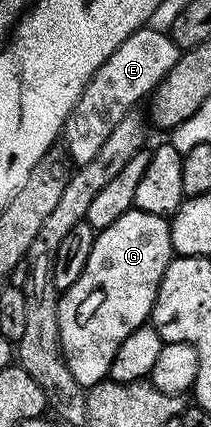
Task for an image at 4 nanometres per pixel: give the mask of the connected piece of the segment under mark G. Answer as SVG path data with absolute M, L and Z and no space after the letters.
M133 206L125 214L121 214L117 222L96 231L93 250L89 250L89 262L85 262L81 278L77 278L77 282L73 282L73 286L69 286L69 290L59 298L59 333L63 357L73 378L77 378L82 388L92 388L94 384L108 379L113 358L121 342L125 342L125 338L129 338L133 330L150 321L161 278L172 258L171 225L157 214L142 212Z

